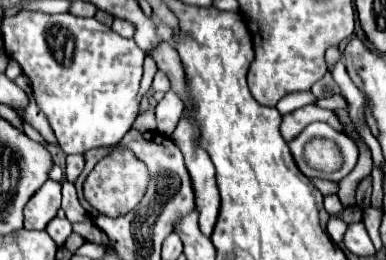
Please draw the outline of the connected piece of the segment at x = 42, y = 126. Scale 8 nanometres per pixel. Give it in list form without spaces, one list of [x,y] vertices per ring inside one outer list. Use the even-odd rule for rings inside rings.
[[[30,97],[30,105],[22,111],[22,117],[24,117],[24,121],[28,121],[48,143],[52,143],[52,145],[58,145],[58,141],[56,141],[56,135],[54,135],[54,131],[48,127],[48,121],[40,115],[40,109],[36,107],[36,103],[34,103],[34,99]]]

